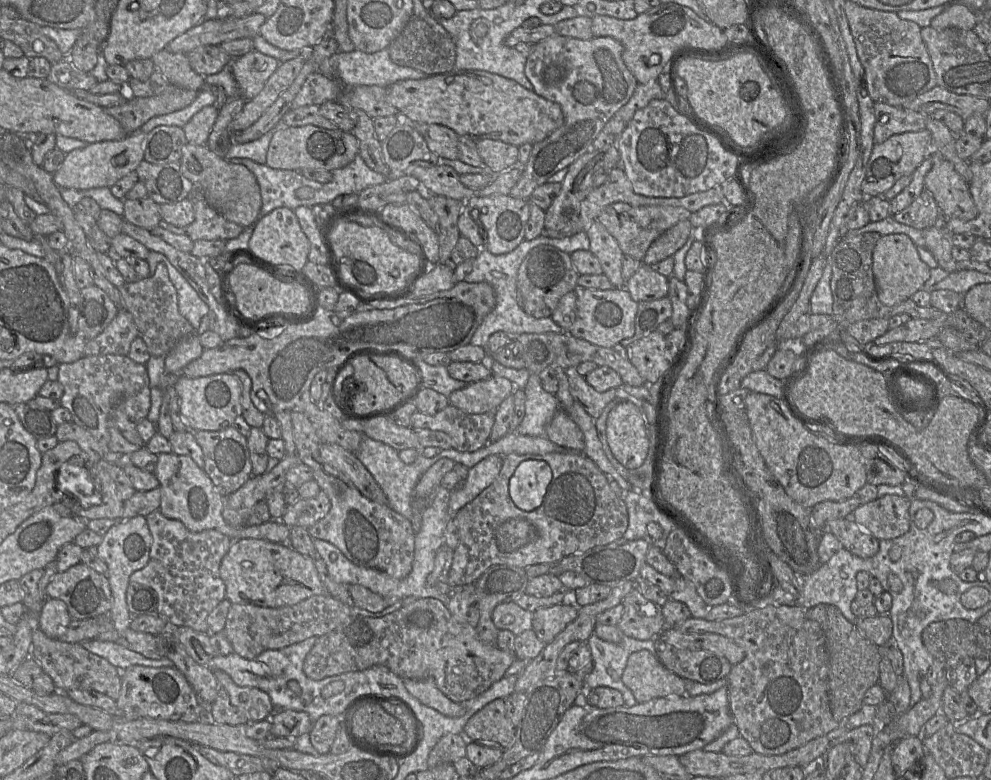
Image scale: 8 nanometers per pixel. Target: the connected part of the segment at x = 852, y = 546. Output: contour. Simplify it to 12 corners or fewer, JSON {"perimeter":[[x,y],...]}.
{"perimeter":[[851,518],[829,520],[832,533],[850,553],[870,558],[879,540]]}

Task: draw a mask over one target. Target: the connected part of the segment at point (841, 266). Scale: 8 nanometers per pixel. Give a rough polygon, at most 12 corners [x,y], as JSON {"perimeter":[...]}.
{"perimeter":[[849,230],[826,258],[840,325],[944,312],[878,298],[873,251],[882,236]]}

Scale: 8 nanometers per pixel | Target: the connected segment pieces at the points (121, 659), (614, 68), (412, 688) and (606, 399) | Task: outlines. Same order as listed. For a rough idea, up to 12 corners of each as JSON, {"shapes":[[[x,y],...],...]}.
{"shapes":[[[84,640],[80,643],[117,667],[175,667],[168,658],[149,659],[119,644]],[[553,34],[524,73],[563,124],[532,145],[510,195],[579,157],[638,82],[620,42]],[[403,679],[409,693],[422,704],[448,717],[465,714],[433,679]],[[566,370],[570,393],[594,419],[614,398],[622,385],[598,392],[575,370]]]}

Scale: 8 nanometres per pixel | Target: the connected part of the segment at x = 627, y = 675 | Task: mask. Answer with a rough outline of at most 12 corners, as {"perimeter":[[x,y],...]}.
{"perimeter":[[645,649],[621,679],[638,703],[683,696],[684,680]]}

